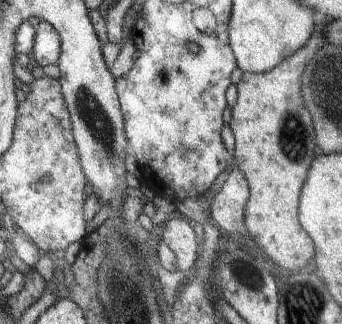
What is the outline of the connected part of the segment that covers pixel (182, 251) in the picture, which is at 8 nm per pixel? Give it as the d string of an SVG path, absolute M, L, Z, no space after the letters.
M171 218L164 223L160 240L174 253L174 271L190 273L198 248L196 236L192 231L192 223L184 219Z

